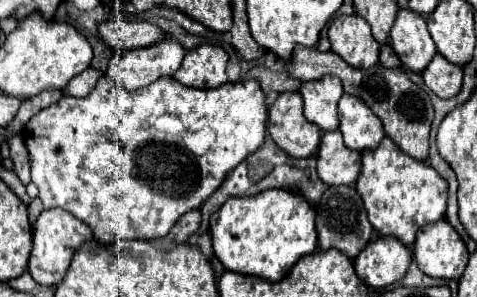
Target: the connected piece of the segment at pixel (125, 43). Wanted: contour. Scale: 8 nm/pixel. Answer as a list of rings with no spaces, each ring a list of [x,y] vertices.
[[[108,21],[100,27],[102,39],[116,49],[138,49],[138,47],[150,47],[162,39],[166,39],[166,33],[148,21]]]

